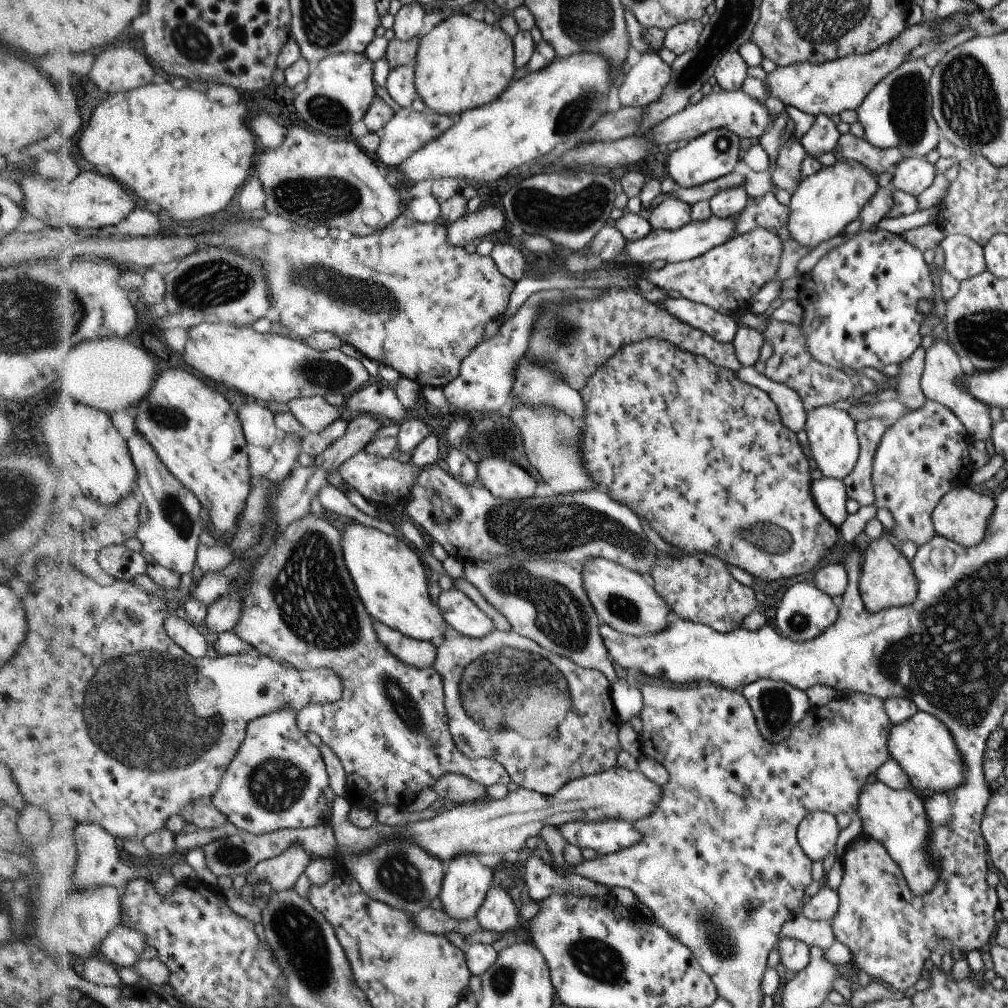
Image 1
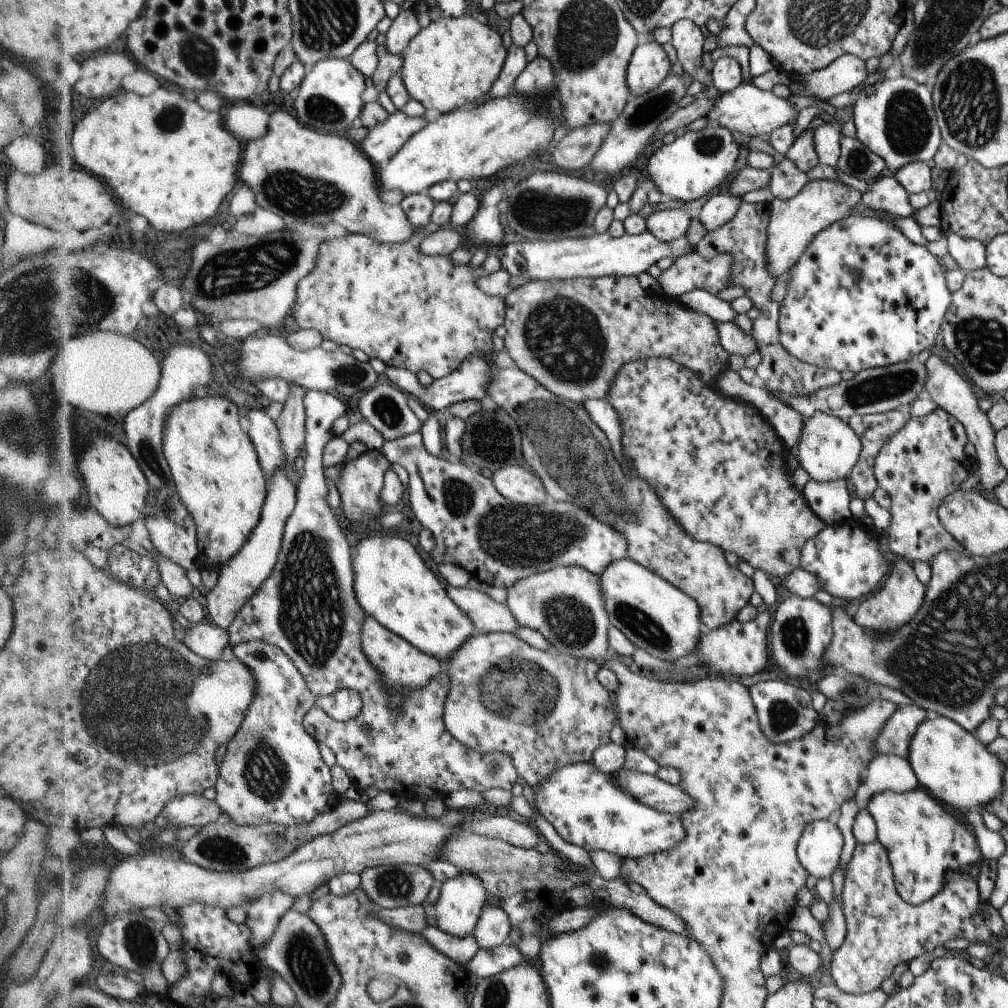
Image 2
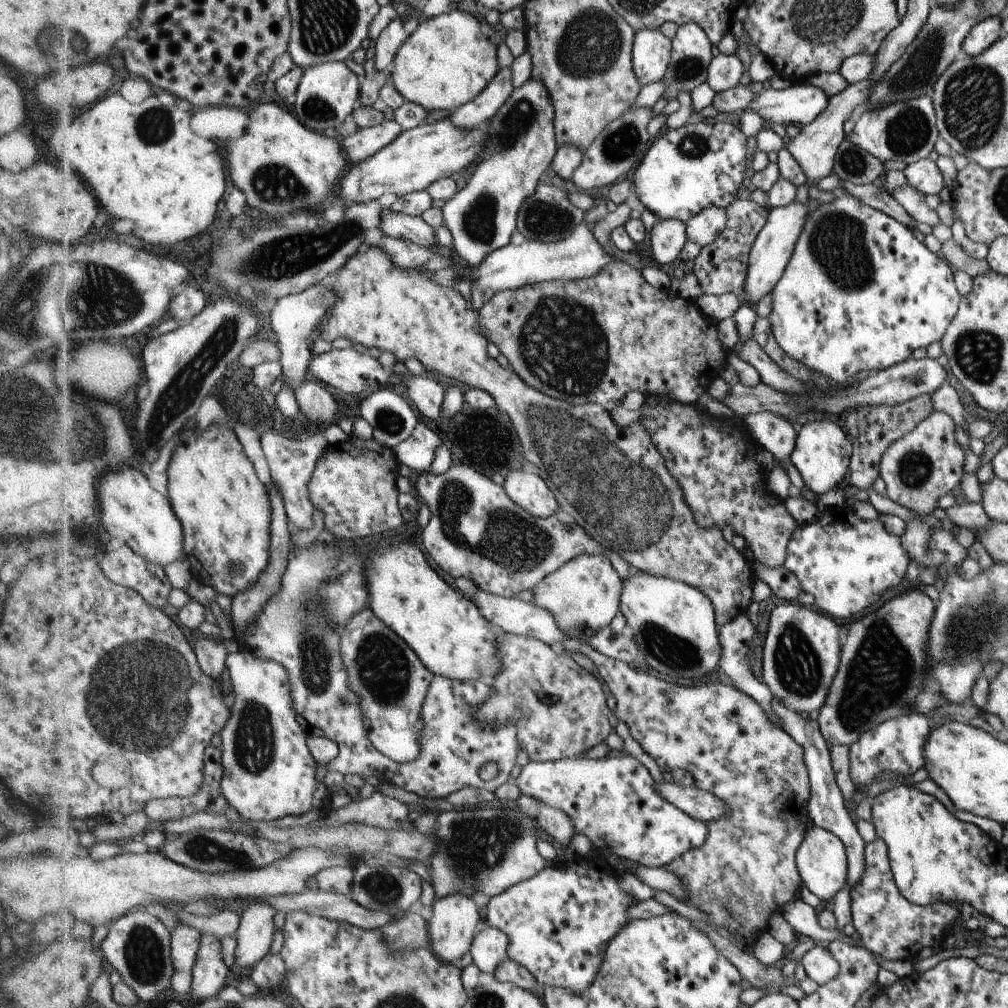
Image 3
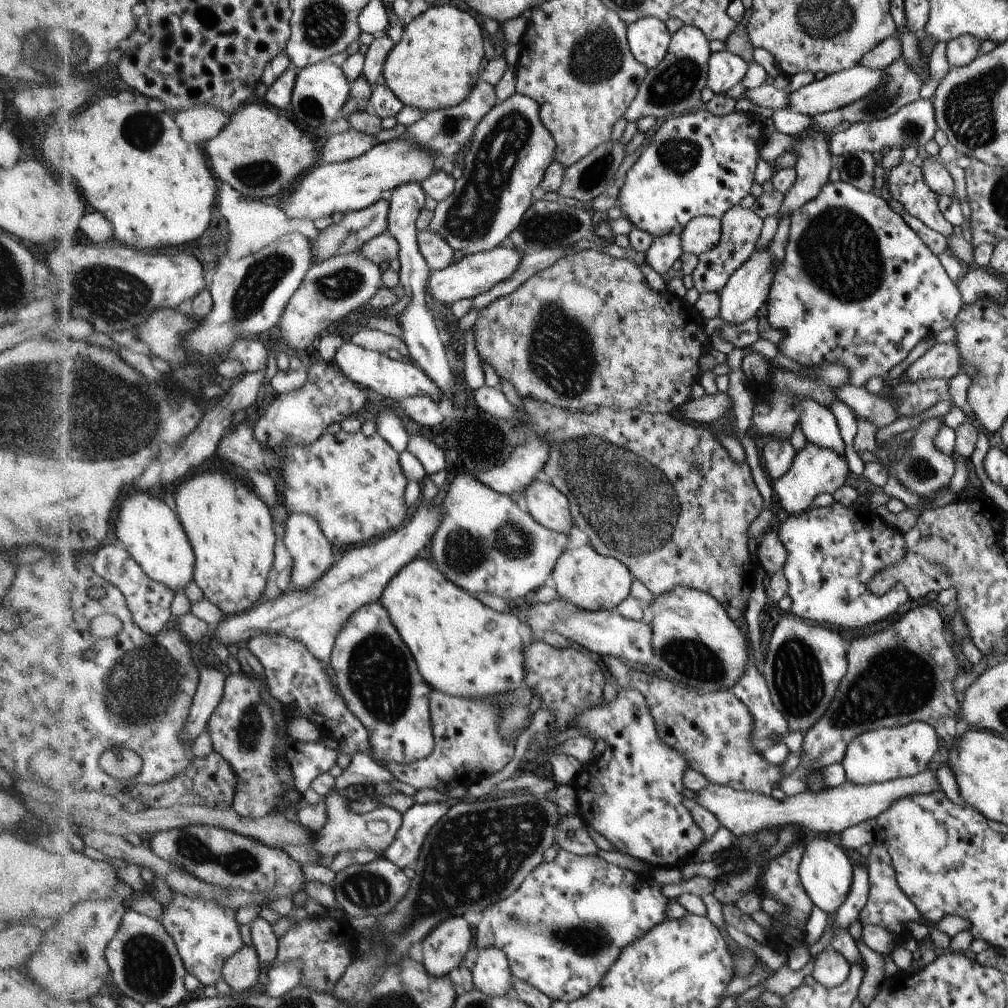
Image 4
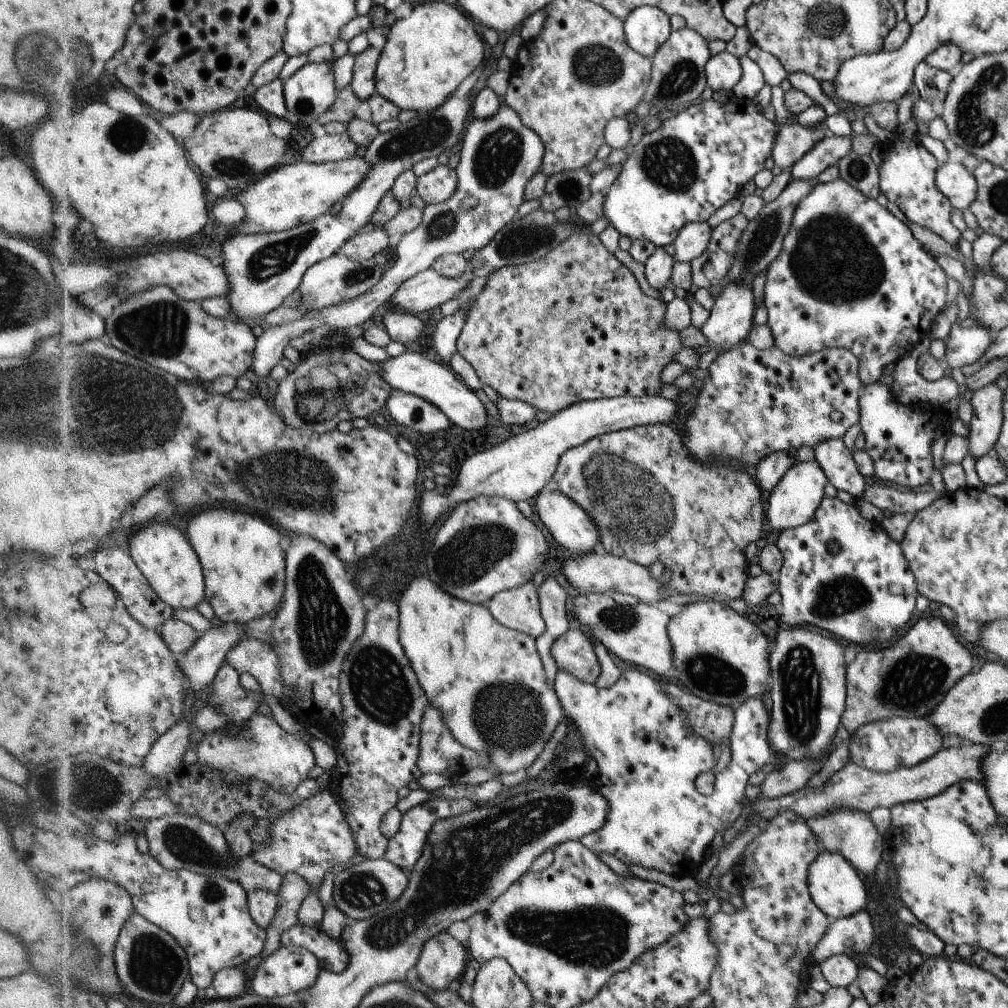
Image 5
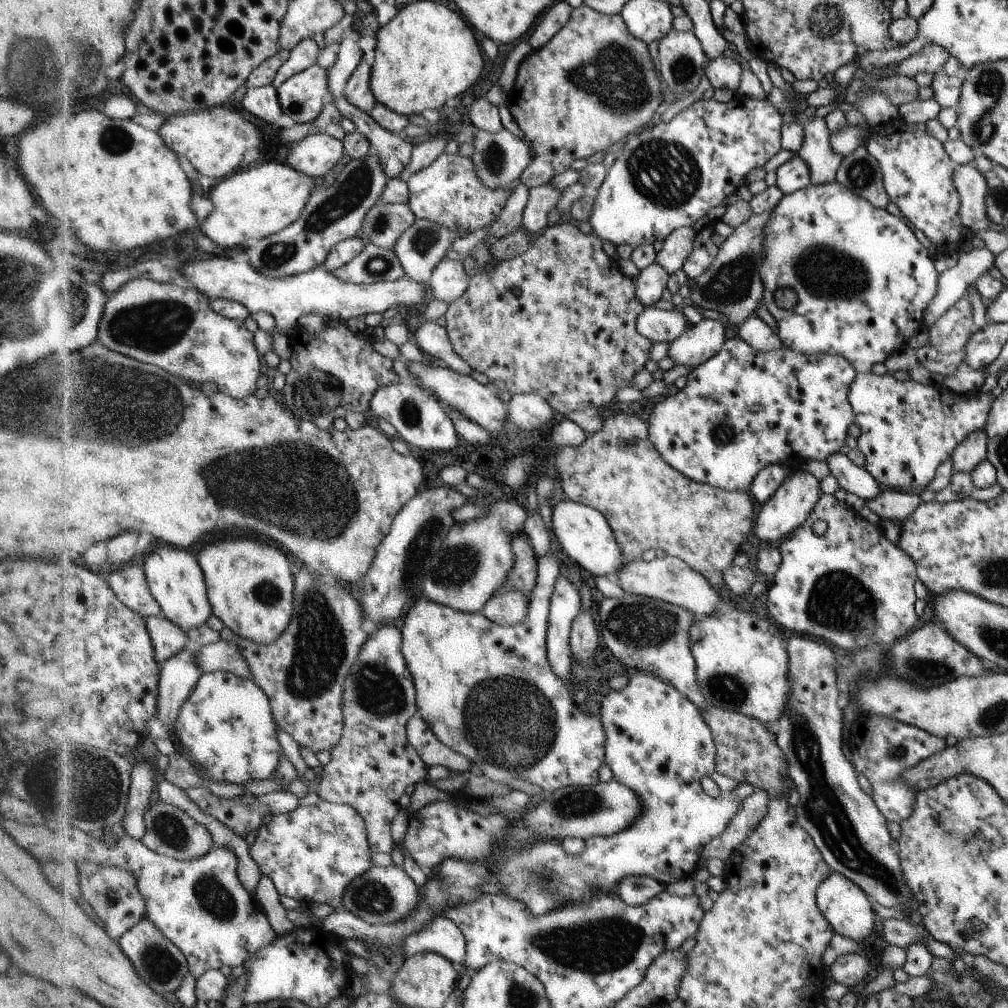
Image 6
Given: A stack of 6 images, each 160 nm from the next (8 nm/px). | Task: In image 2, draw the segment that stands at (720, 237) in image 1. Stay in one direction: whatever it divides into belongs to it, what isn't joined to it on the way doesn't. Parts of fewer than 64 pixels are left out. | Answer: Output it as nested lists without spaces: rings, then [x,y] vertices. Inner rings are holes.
[[[646,230],[642,234],[637,235],[629,235],[628,233],[624,233],[622,236],[619,237],[613,237],[610,236],[607,232],[603,234],[595,234],[593,236],[588,237],[572,237],[572,238],[566,238],[566,239],[558,239],[557,241],[534,241],[531,242],[530,239],[526,239],[524,242],[521,243],[511,243],[504,246],[504,250],[501,251],[499,255],[499,259],[501,260],[501,269],[508,270],[512,276],[528,276],[531,278],[531,280],[534,281],[549,281],[549,280],[566,280],[566,279],[577,279],[577,278],[598,278],[603,276],[619,276],[619,275],[634,275],[637,276],[639,274],[642,274],[642,272],[648,272],[648,268],[652,266],[653,264],[656,264],[660,258],[666,258],[666,256],[670,256],[670,258],[677,259],[678,257],[690,254],[694,252],[696,248],[694,248],[691,245],[691,242],[688,240],[687,235],[679,236],[676,240],[666,242],[661,241],[659,238],[656,238],[650,231]]]

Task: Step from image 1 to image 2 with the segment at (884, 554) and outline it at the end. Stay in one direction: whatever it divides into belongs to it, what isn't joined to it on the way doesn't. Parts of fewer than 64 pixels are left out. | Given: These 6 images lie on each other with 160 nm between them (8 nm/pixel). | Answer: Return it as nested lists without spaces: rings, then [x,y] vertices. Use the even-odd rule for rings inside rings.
[[[896,556],[884,584],[859,604],[858,611],[854,614],[855,621],[860,622],[860,626],[874,630],[897,629],[914,618],[914,614],[921,609],[926,594],[926,586],[916,577],[913,565],[905,558]]]

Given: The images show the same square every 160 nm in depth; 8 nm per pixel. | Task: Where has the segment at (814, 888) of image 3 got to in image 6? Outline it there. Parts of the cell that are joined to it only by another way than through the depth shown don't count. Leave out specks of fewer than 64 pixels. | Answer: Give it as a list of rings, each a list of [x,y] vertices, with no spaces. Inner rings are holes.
[[[831,871],[828,878],[820,884],[816,898],[819,909],[823,911],[827,921],[835,926],[837,933],[842,933],[845,937],[864,943],[874,928],[874,912],[872,912],[870,900],[866,898],[864,890],[858,884],[839,872]]]

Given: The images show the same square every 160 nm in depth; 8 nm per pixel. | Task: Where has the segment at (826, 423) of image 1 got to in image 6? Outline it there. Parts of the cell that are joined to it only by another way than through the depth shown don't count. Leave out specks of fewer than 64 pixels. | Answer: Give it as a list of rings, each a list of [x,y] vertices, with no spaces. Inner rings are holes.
[[[807,471],[792,474],[786,477],[779,489],[769,498],[760,510],[759,518],[756,521],[756,538],[768,544],[778,545],[792,532],[800,528],[810,514],[815,510],[820,498],[820,484],[818,480]]]

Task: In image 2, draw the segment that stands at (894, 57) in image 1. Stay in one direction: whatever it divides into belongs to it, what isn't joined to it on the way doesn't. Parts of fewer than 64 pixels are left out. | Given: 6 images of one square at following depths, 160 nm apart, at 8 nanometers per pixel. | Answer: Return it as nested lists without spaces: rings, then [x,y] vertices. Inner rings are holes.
[[[850,53],[843,54],[823,69],[791,74],[793,82],[802,86],[804,96],[814,96],[824,102],[842,92],[850,94],[854,88],[865,82],[867,76],[865,60]]]

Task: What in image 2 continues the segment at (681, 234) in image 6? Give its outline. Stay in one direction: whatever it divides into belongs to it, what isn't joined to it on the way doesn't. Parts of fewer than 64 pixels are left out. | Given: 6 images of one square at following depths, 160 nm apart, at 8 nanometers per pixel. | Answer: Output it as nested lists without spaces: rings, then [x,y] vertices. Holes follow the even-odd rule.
[[[732,193],[720,194],[712,196],[702,209],[699,216],[700,222],[706,227],[707,232],[713,231],[715,228],[730,222],[742,202],[741,197],[737,197]]]

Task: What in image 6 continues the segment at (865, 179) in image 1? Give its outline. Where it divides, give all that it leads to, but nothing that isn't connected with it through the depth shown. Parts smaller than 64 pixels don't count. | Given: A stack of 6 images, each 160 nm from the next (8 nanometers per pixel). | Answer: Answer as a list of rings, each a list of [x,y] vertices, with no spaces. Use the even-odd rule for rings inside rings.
[[[706,315],[670,343],[667,356],[676,362],[675,365],[685,364],[696,368],[719,353],[727,340],[724,324]]]

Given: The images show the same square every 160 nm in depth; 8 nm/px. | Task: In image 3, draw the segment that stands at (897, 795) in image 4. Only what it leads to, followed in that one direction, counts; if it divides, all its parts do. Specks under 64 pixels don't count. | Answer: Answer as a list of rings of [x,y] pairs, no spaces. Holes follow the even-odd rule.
[[[667,778],[657,784],[655,789],[665,801],[703,823],[719,819],[729,813],[725,802],[696,786],[680,786]]]

